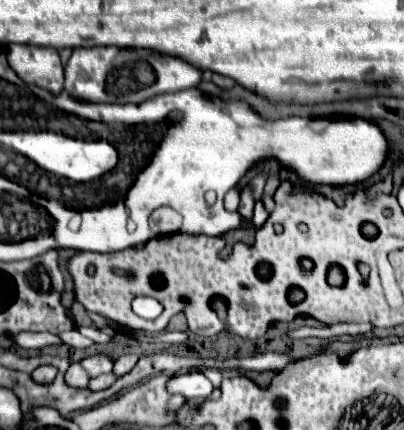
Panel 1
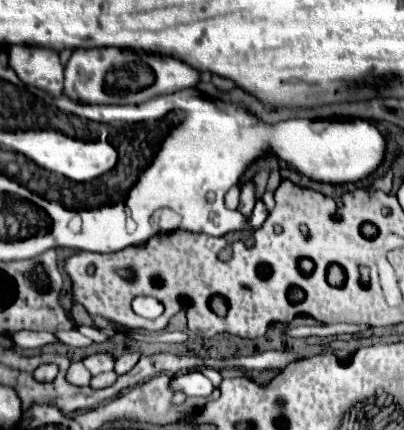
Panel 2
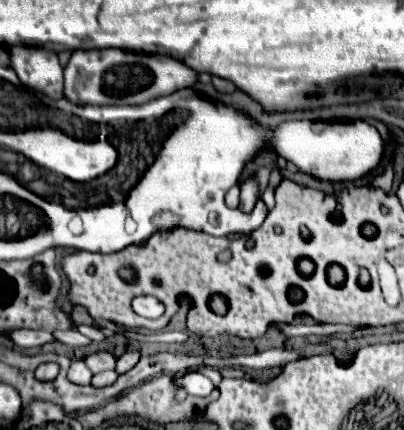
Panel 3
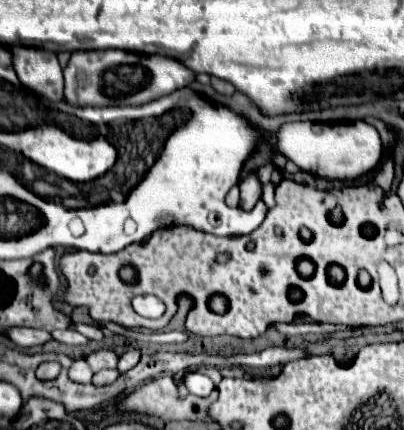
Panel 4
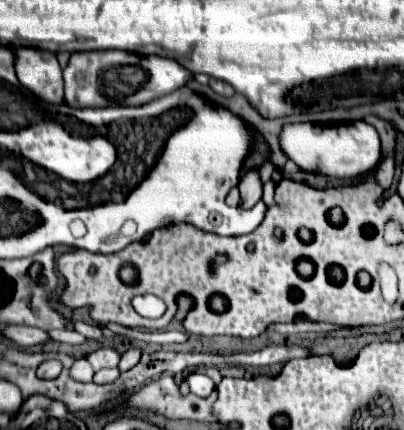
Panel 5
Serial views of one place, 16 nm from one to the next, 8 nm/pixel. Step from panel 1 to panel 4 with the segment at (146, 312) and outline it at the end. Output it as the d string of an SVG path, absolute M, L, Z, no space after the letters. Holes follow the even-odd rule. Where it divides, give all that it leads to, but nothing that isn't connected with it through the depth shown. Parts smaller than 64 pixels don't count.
M136 296L132 300L132 306L144 318L160 318L164 314L164 310L166 310L164 302L158 300L156 296Z

